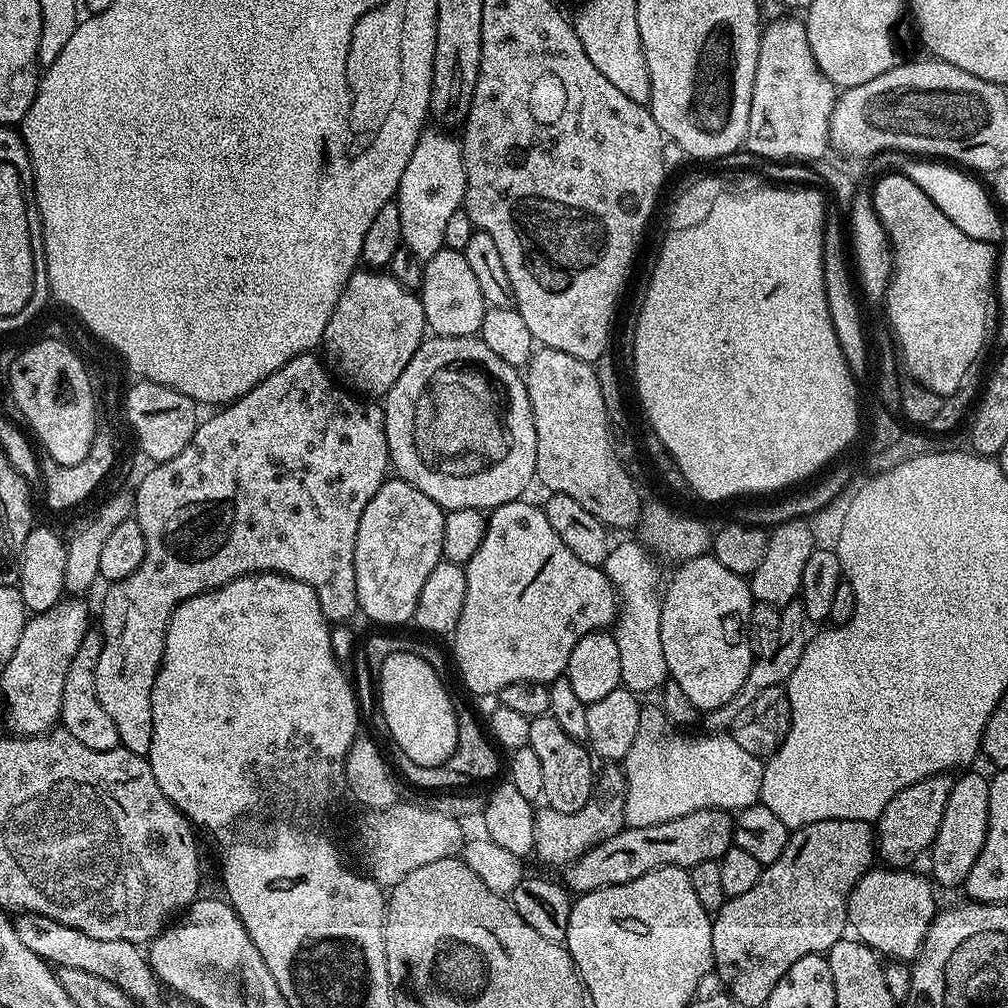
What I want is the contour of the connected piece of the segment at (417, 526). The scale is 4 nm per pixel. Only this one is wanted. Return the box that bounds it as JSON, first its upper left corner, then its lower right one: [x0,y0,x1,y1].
[354,478,445,624]

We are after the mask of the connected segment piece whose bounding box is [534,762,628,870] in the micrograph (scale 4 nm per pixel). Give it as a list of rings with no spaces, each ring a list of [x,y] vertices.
[[[608,762],[603,765],[604,769],[599,769],[598,775],[594,780],[592,797],[582,806],[582,810],[577,812],[553,812],[542,810],[536,812],[536,847],[534,856],[537,856],[544,864],[549,864],[552,868],[567,869],[575,860],[582,858],[594,846],[606,843],[614,834],[623,832],[626,825],[626,790],[628,789],[628,779],[624,776],[623,767],[616,762]]]

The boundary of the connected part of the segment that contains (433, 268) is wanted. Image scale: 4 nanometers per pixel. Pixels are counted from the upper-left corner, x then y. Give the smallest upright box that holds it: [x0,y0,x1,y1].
[418,247,486,336]

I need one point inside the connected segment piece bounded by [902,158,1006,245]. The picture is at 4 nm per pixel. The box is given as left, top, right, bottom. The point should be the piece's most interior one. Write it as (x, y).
(963, 200)

